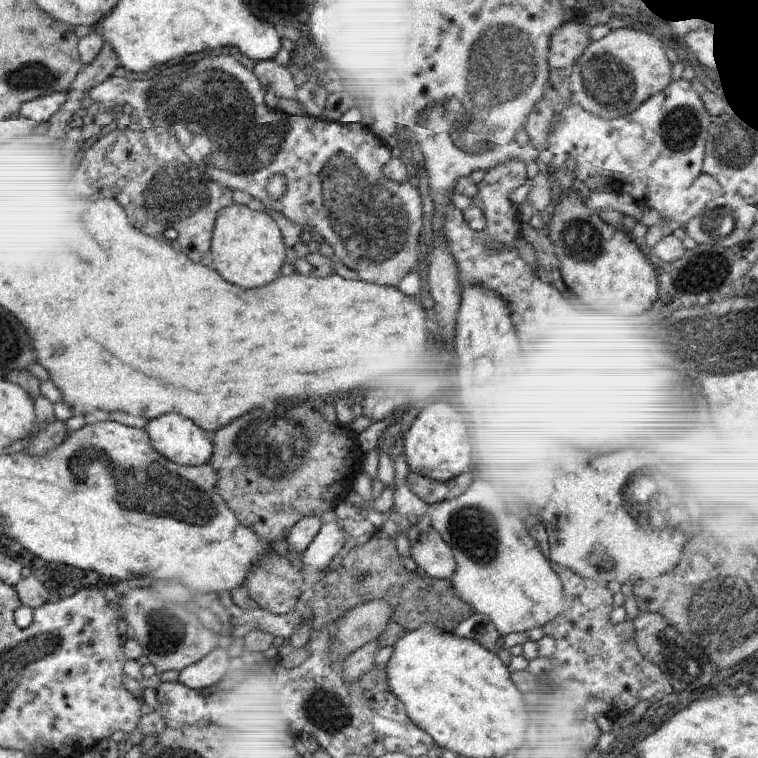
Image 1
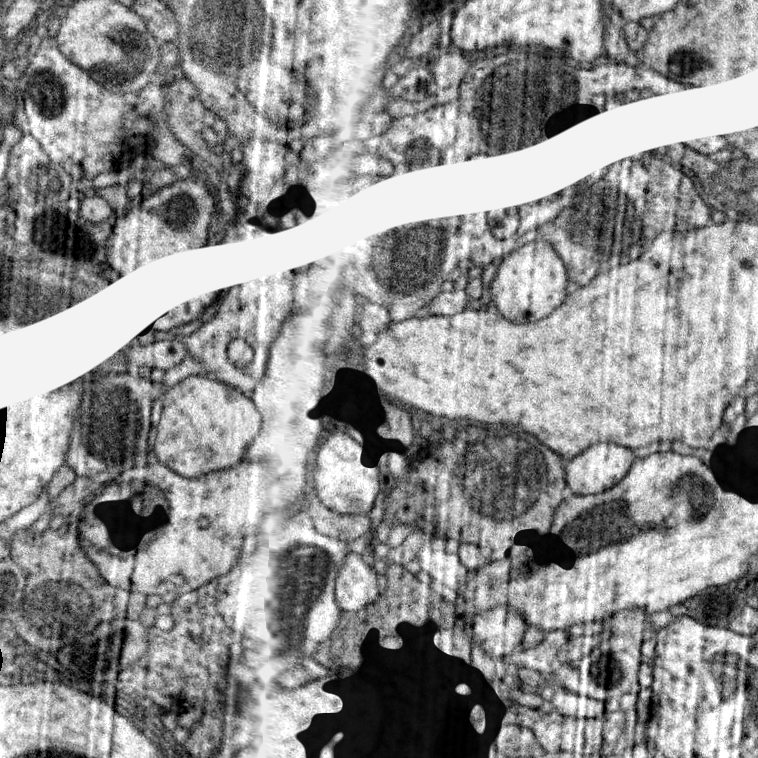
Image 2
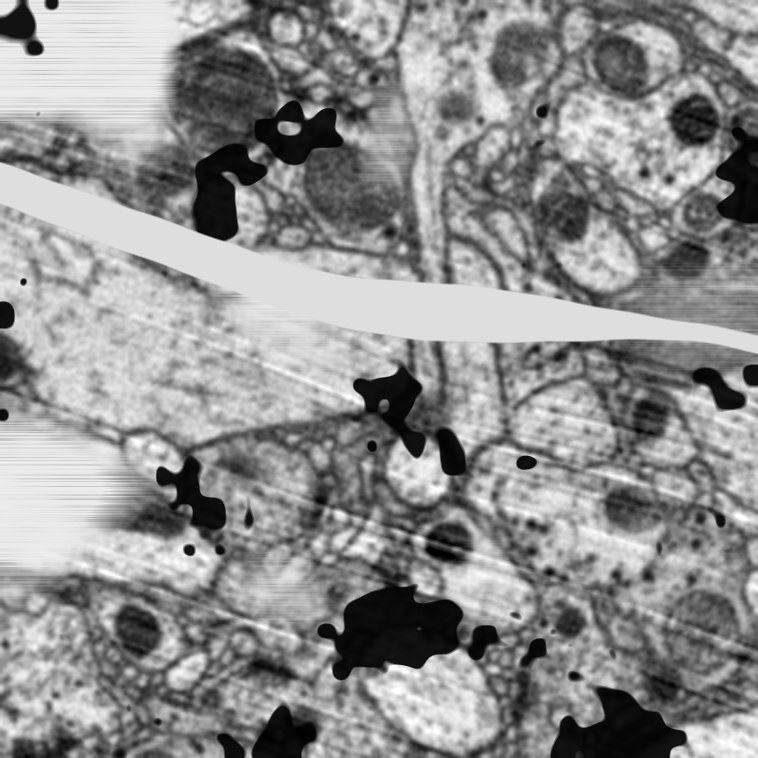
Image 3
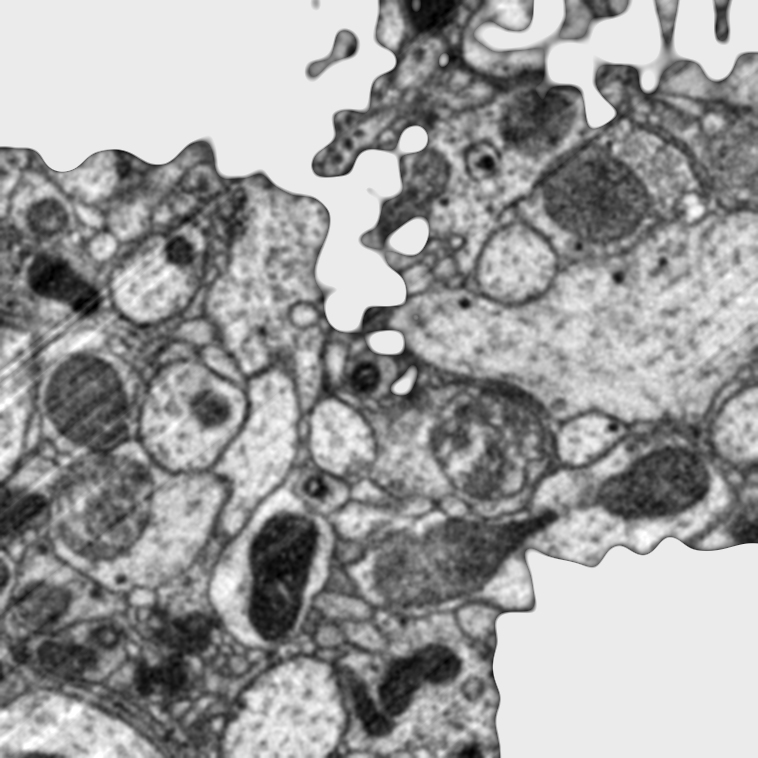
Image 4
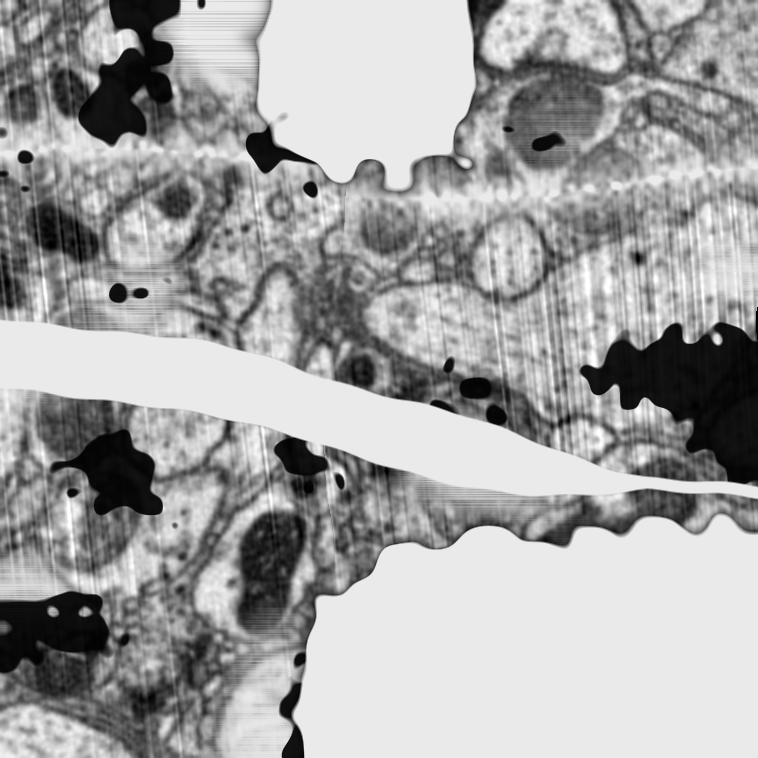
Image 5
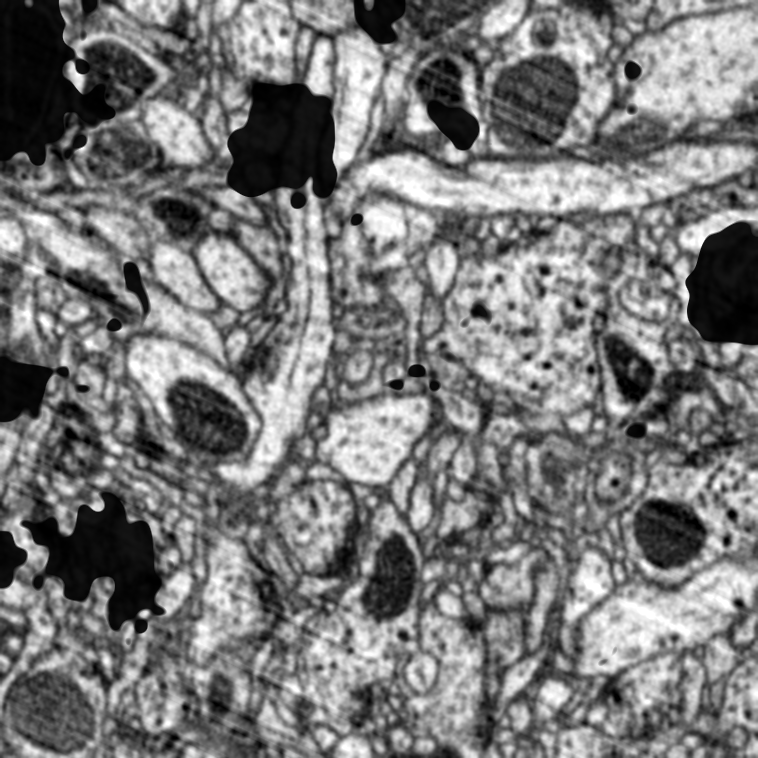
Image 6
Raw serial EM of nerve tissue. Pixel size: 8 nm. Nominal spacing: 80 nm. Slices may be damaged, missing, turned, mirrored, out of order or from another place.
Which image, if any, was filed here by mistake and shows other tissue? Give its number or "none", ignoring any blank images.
6

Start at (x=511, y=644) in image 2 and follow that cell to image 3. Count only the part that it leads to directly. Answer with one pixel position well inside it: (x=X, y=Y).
(x=244, y=586)

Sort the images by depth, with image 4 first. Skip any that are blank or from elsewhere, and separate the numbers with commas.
4, 5, 2, 1, 3

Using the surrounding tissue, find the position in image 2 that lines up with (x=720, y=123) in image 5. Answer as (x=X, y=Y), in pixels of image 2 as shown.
(x=710, y=159)

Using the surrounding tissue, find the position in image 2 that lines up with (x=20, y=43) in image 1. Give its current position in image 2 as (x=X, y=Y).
(x=707, y=30)

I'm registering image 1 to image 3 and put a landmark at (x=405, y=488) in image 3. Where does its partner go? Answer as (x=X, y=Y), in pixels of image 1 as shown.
(x=428, y=464)

